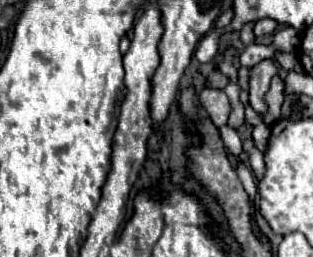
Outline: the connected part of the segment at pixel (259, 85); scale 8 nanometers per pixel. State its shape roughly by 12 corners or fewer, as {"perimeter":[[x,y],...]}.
{"perimeter":[[264,60],[252,68],[250,106],[258,116],[268,112],[264,100],[276,64]]}

